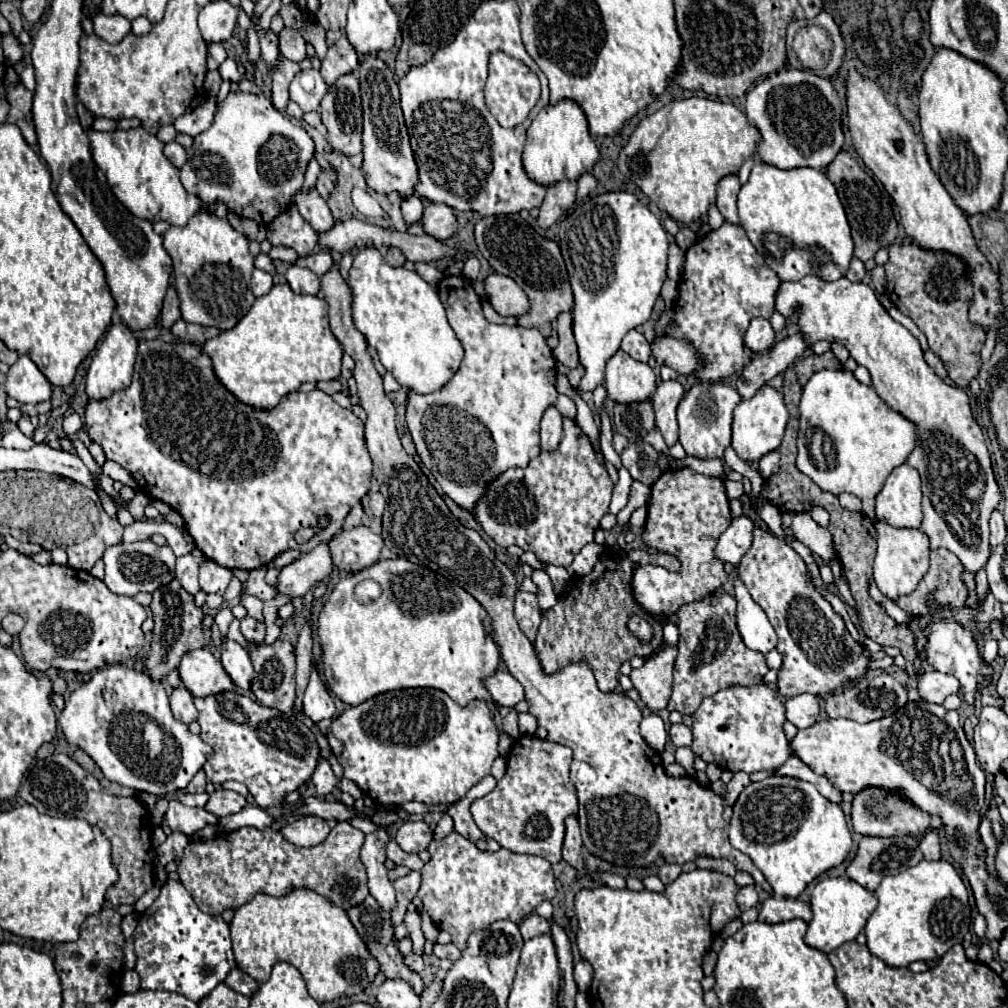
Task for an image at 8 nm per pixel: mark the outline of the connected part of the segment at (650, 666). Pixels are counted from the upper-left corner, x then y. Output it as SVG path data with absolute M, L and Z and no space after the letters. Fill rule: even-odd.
M675 645L665 647L653 657L649 657L643 667L633 669L629 675L637 693L653 711L661 711L669 703L671 673L673 673L677 655L679 655L679 649L675 649Z

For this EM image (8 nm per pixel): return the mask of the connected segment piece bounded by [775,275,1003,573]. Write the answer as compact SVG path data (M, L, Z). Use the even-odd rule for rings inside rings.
M815 275L803 277L797 283L781 283L775 297L775 309L787 319L799 311L799 329L807 335L805 339L811 345L821 339L843 345L859 365L869 369L873 387L879 393L879 397L889 405L889 409L901 413L911 423L915 423L917 447L909 455L907 465L915 467L921 475L923 483L921 531L929 537L929 549L931 551L939 547L949 549L961 559L965 569L971 569L971 573L983 569L989 557L989 517L1001 503L1003 495L993 475L991 457L985 445L983 431L971 413L967 391L955 385L947 385L943 379L939 379L933 373L933 369L923 359L919 341L901 323L889 317L889 313L877 301L873 289L865 283L851 283L847 277L841 277L833 283L825 283Z

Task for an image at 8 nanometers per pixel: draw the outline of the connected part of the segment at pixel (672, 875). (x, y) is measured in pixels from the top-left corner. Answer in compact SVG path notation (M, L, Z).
M663 863L663 865L659 867L657 875L659 875L659 879L667 885L667 883L675 881L675 879L681 875L681 865L677 865L677 863Z

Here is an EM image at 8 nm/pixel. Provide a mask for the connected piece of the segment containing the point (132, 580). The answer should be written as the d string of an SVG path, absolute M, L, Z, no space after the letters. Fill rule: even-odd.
M135 541L135 543L117 543L105 549L105 585L115 595L129 595L135 597L141 591L153 593L155 589L169 585L173 581L175 571L175 555L171 547L155 545L153 541Z

